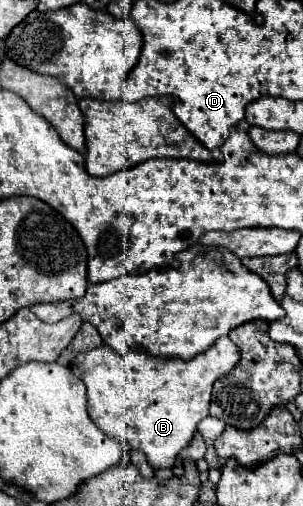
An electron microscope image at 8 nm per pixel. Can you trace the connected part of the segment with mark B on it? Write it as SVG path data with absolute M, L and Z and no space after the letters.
M226 337L218 339L208 351L194 355L192 359L170 359L152 355L142 347L132 347L126 355L120 355L108 345L100 345L88 351L82 351L72 361L70 369L84 381L88 389L88 415L92 421L110 437L122 441L128 449L140 449L146 453L148 463L154 469L174 467L176 455L192 441L196 425L208 417L212 385L220 375L226 375L240 361L240 349Z

